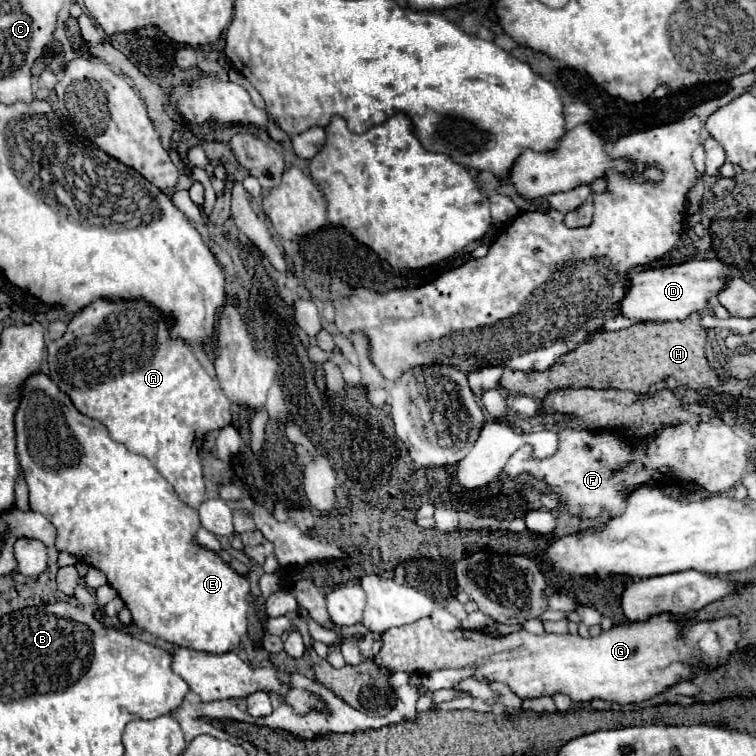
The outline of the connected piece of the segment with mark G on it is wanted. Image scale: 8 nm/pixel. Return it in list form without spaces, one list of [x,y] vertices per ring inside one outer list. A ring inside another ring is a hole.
[[[663,612],[647,620],[617,624],[611,630],[603,630],[599,636],[589,636],[589,638],[581,638],[579,634],[535,636],[535,634],[529,634],[527,630],[517,630],[507,636],[491,636],[485,632],[471,632],[463,628],[445,632],[445,630],[439,630],[431,622],[431,618],[419,618],[411,624],[389,628],[383,634],[383,648],[379,650],[375,664],[385,666],[393,672],[407,672],[407,674],[427,674],[437,668],[463,668],[467,664],[475,664],[477,680],[503,680],[505,684],[509,684],[509,688],[519,698],[539,698],[539,696],[553,696],[555,692],[563,692],[573,702],[589,702],[593,698],[601,698],[601,700],[615,702],[615,704],[633,704],[633,702],[645,702],[653,696],[659,696],[661,692],[665,692],[667,688],[683,680],[691,680],[697,674],[695,666],[699,662],[707,664],[707,668],[723,666],[727,662],[725,656],[729,656],[737,648],[739,638],[741,638],[741,628],[735,616],[697,622],[697,624],[691,624],[689,628],[683,628],[683,634],[681,634],[681,630],[677,628],[677,616]],[[707,632],[713,632],[719,638],[721,658],[717,660],[709,658],[699,646],[699,640]]]

